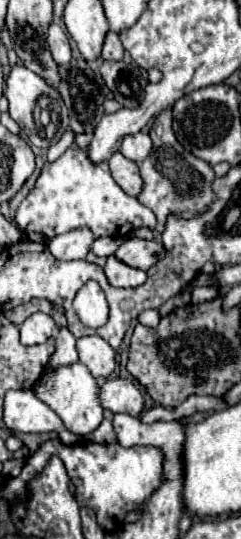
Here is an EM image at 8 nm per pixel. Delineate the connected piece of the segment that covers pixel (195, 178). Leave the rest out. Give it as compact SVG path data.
M162 111L156 117L156 121L150 129L150 137L152 137L154 149L142 163L138 163L140 175L144 179L144 189L138 195L138 201L142 205L146 205L156 215L156 219L158 219L156 231L162 233L168 215L188 219L188 217L194 217L196 213L202 213L212 203L212 199L214 199L214 195L212 195L214 171L206 161L194 157L178 143L178 139L174 137L174 131L172 131L170 111Z

